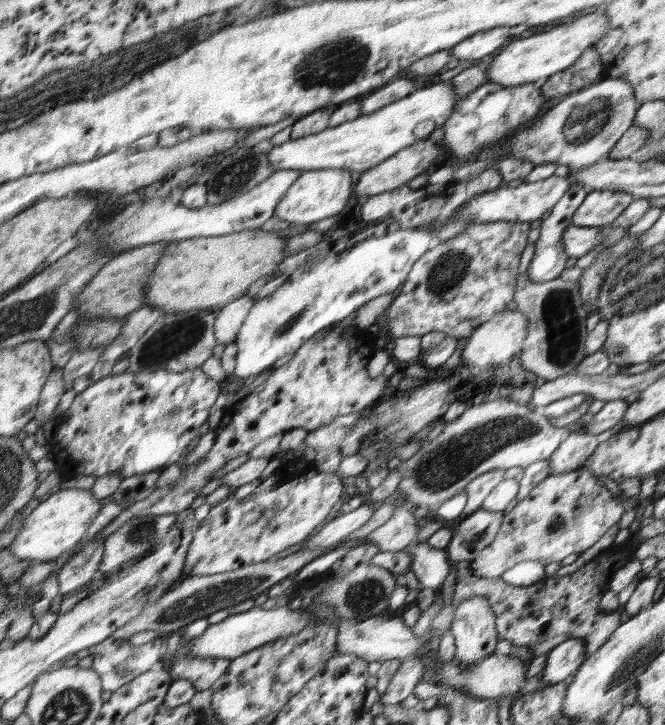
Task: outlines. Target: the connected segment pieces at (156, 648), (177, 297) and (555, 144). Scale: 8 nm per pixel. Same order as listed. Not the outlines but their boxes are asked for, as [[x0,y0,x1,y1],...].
[[92,635,161,698],[146,229,288,312],[497,75,637,174]]

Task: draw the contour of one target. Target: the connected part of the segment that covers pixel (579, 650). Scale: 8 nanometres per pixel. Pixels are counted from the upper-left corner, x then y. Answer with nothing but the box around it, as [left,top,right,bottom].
[540,638,586,685]

